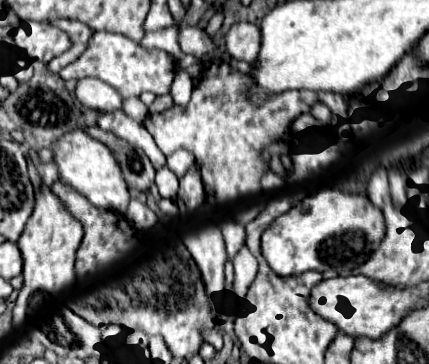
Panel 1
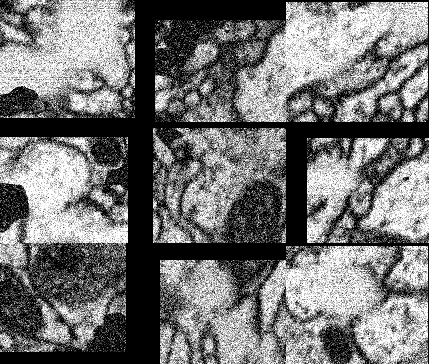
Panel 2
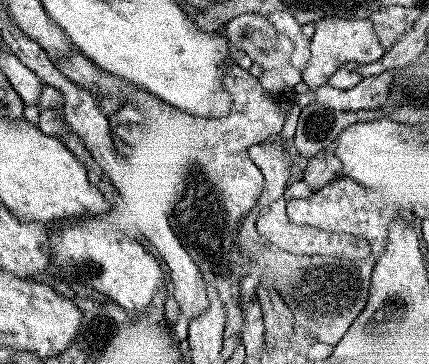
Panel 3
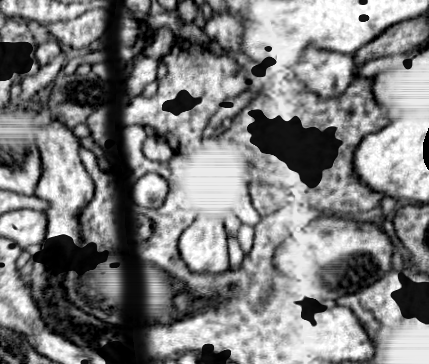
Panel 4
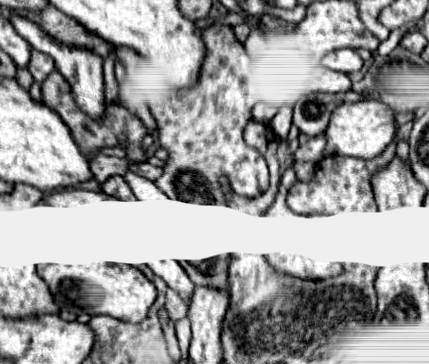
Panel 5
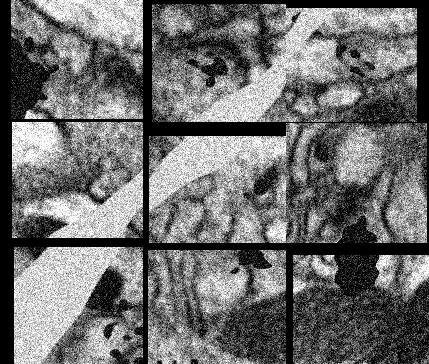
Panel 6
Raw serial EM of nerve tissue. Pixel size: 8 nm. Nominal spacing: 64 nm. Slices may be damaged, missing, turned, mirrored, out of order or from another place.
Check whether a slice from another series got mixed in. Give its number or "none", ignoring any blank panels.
none

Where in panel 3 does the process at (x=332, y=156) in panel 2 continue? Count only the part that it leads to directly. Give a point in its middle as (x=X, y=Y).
(x=130, y=133)

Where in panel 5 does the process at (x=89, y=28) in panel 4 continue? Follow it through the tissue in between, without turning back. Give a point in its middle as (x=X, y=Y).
(x=409, y=9)

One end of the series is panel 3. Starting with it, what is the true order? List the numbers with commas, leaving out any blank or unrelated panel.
3, 2, 5, 1, 6, 4

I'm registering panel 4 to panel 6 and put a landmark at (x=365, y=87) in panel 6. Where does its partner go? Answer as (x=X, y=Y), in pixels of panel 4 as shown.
(x=93, y=59)

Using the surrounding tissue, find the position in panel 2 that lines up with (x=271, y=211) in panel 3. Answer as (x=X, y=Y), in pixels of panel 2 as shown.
(x=176, y=225)

